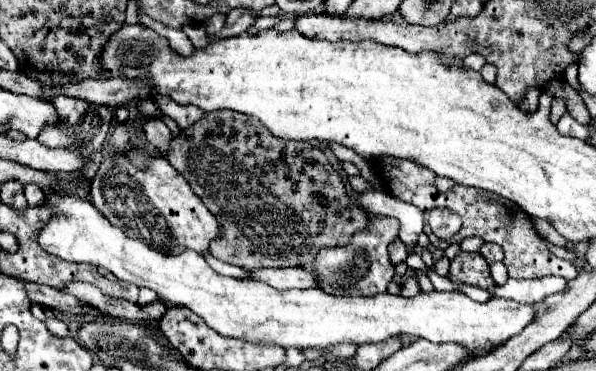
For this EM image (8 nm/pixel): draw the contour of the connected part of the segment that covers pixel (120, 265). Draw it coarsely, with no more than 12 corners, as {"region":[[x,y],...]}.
{"region":[[48,190],[46,252],[110,270],[236,340],[326,350],[394,336],[488,352],[530,304],[332,296],[166,256]]}

